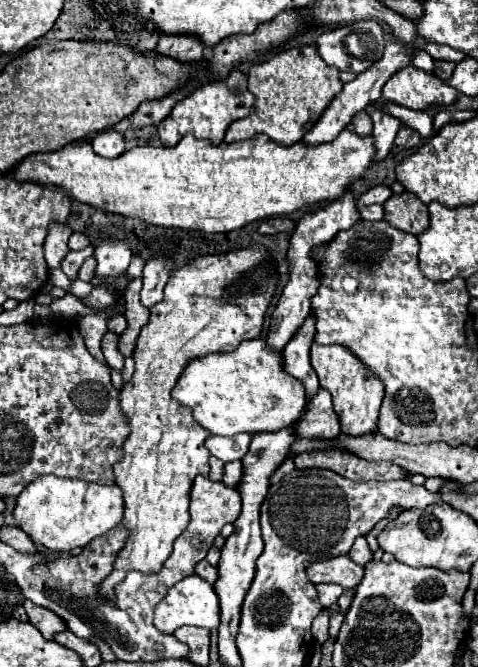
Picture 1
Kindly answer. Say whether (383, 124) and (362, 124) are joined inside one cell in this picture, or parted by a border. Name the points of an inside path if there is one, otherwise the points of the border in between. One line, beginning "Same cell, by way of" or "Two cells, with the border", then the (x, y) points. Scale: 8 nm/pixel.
Two cells, with the border (365, 110), (370, 115), (370, 118), (373, 122), (372, 135)

